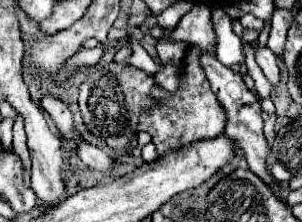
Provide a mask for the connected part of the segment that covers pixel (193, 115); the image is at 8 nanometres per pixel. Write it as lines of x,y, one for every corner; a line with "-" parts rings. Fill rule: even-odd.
198,47
188,49
186,59
184,59
184,69
182,69
182,87
178,93
168,93
162,89
154,89
154,97
162,99
162,105
154,107
150,113
142,115
142,121
138,125
138,132
134,135
130,149
127,152
116,151
116,156
123,156
132,154
137,147
137,135
139,132
144,131
152,135
152,143
158,149
158,155
166,155
168,151
178,151
182,147
188,147
196,141
204,141
204,139
214,139
218,135
224,133
224,125
226,125
226,117
224,111
218,103
218,99
214,97
210,83
200,67
198,61

